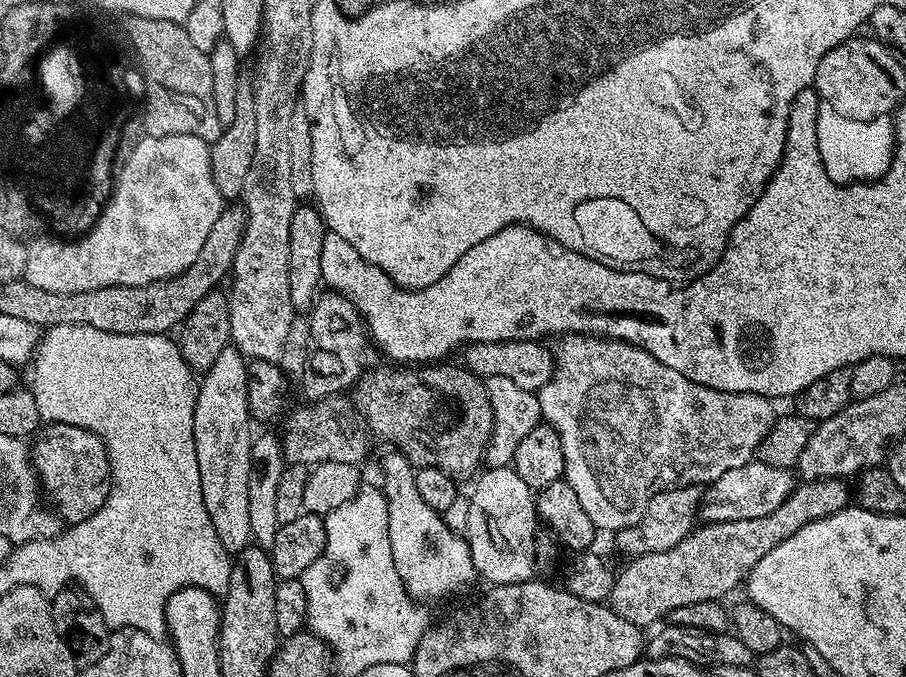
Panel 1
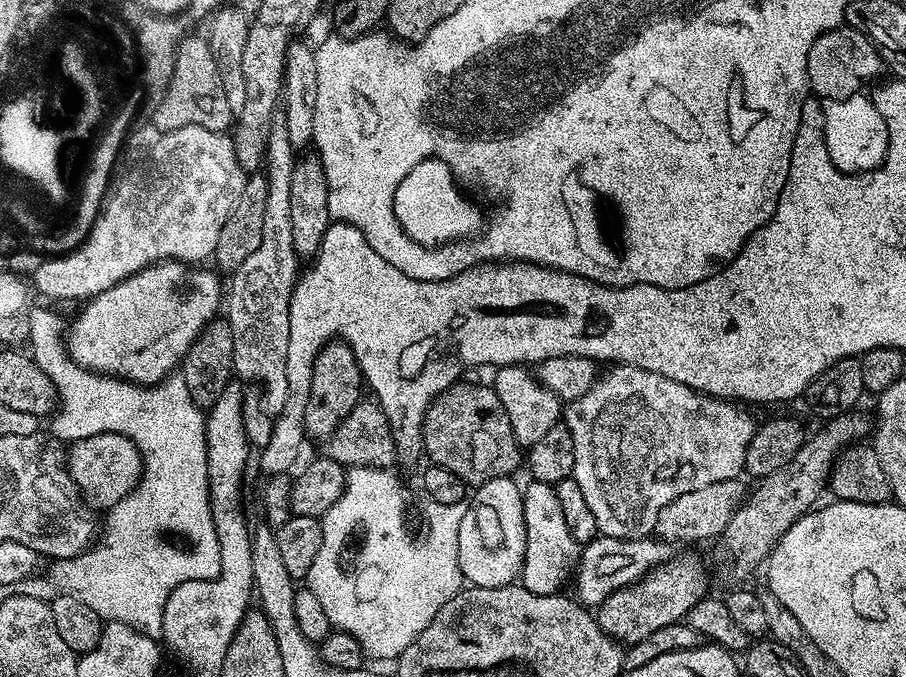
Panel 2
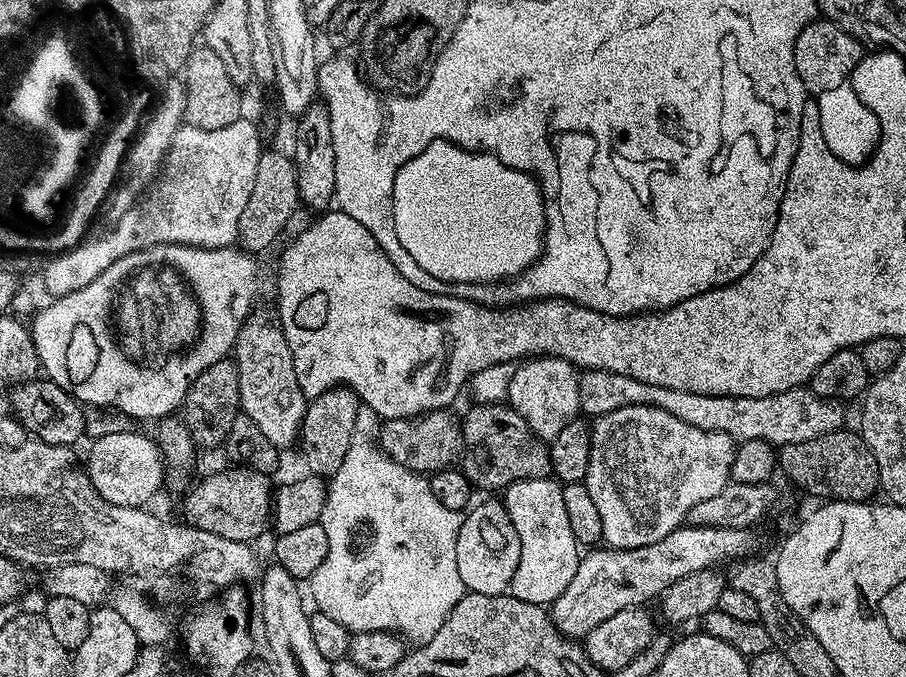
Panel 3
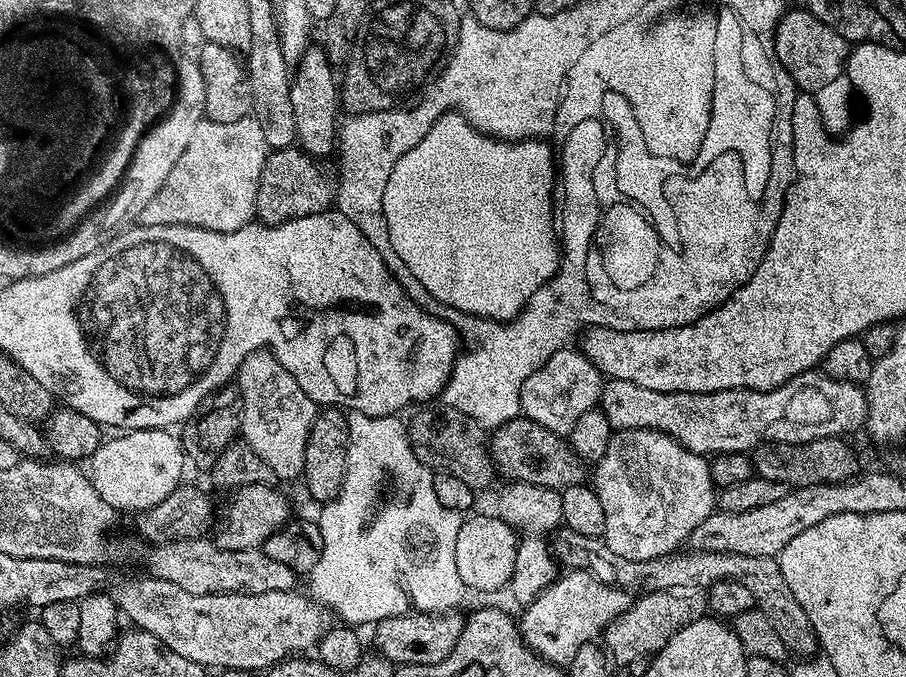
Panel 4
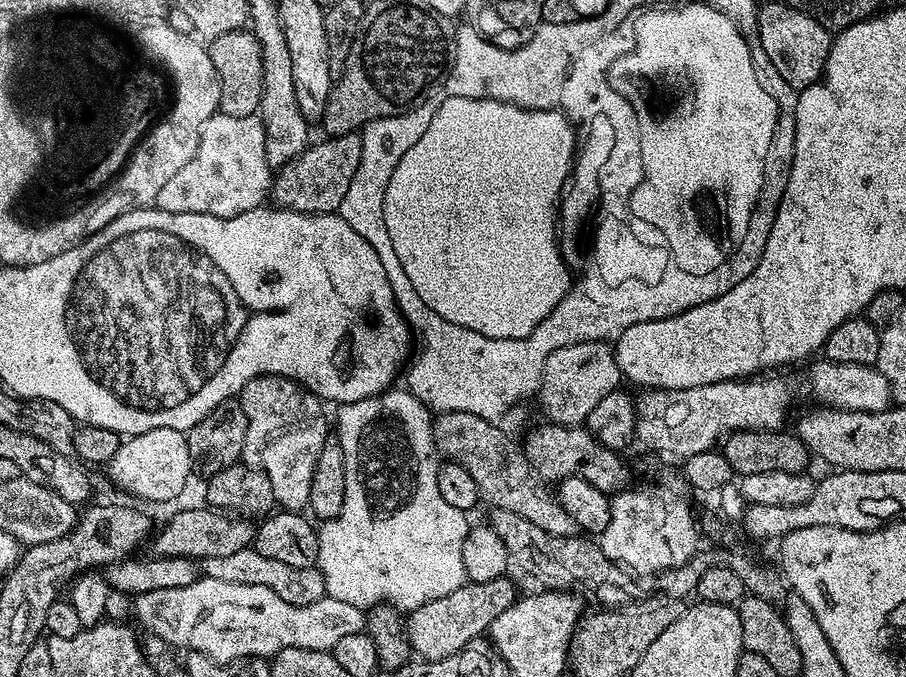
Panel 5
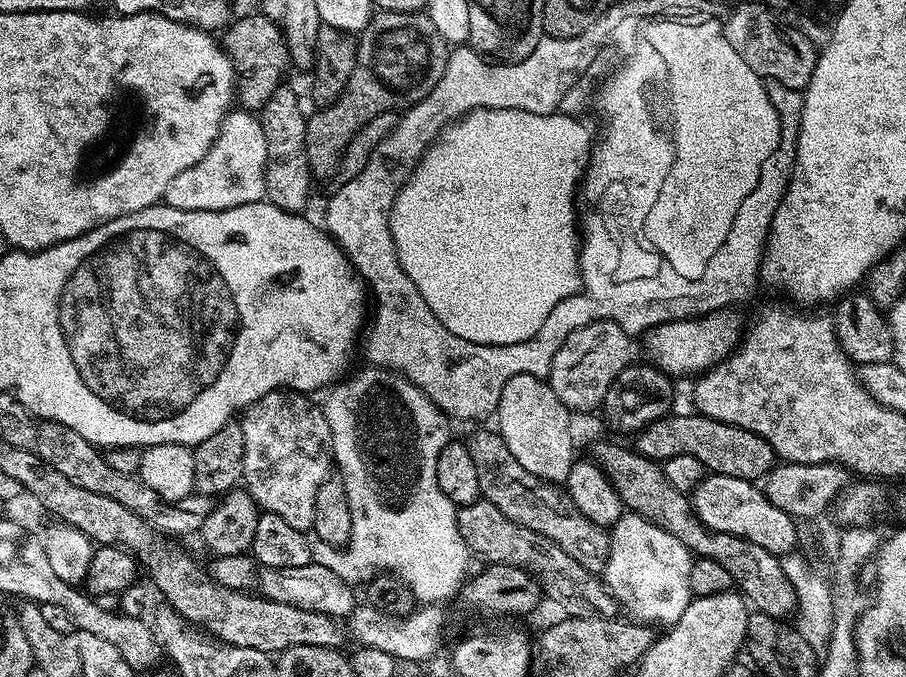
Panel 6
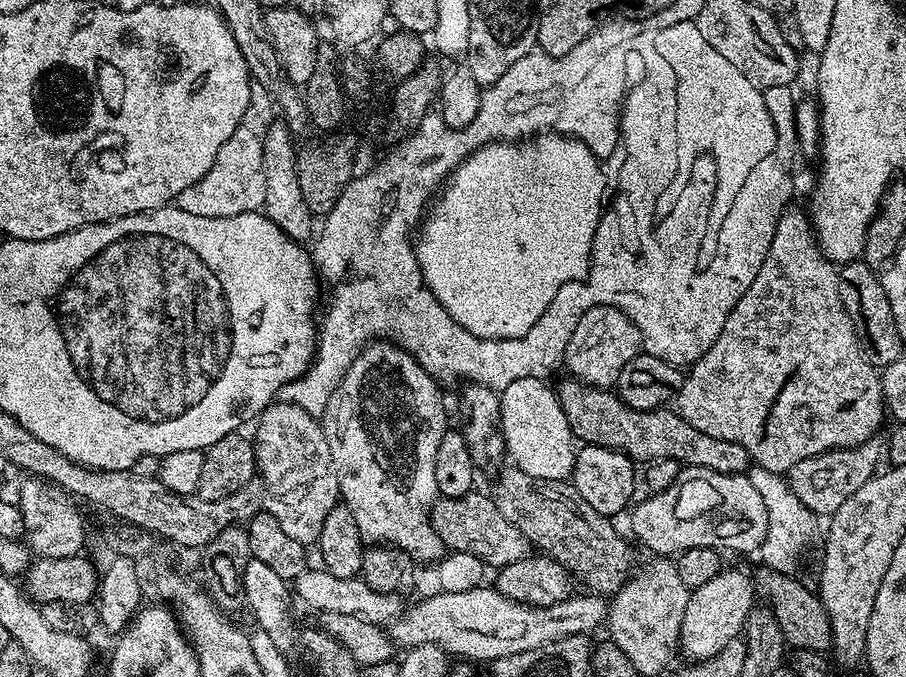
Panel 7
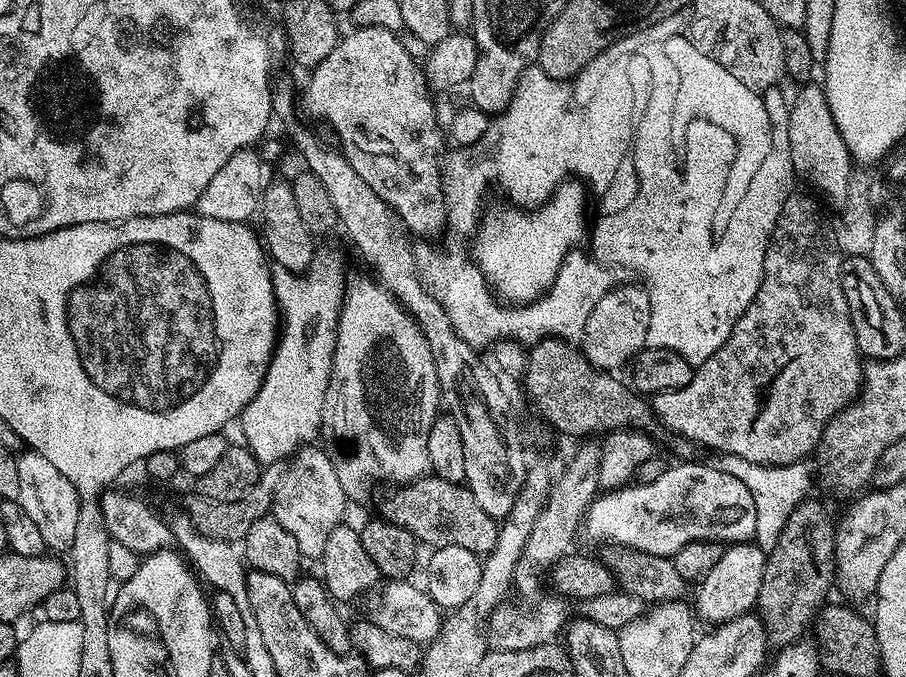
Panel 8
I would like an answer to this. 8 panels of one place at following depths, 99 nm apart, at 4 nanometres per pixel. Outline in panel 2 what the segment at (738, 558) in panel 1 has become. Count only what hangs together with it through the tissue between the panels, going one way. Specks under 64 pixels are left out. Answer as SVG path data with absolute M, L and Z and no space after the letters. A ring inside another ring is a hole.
M679 556L660 564L638 583L610 594L599 604L594 615L607 636L624 646L642 642L642 638L654 634L654 630L662 630L662 626L681 623L692 607L704 599L709 588L703 562L696 556Z

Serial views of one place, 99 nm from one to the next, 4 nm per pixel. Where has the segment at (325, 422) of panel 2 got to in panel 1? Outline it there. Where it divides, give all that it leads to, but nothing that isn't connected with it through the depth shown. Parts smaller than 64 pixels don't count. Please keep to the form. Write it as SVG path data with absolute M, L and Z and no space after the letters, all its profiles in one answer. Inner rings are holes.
M324 290L317 295L306 320L308 336L312 339L308 344L308 373L304 376L307 399L312 402L326 400L355 389L356 381L369 367L368 344L370 348L364 318L356 305L351 304L340 292Z

